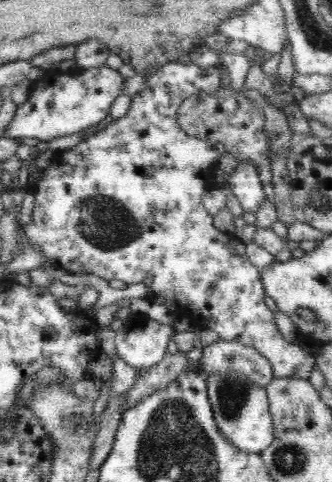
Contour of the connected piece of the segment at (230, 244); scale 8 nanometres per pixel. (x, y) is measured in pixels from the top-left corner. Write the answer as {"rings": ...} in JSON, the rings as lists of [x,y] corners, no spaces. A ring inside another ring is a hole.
{"rings":[[[179,61],[174,62],[168,62],[162,68],[156,70],[154,74],[148,74],[146,76],[146,84],[144,84],[144,90],[141,90],[140,92],[130,96],[130,106],[128,106],[128,110],[126,110],[126,114],[120,118],[114,118],[114,121],[110,122],[110,124],[102,130],[93,130],[87,133],[86,140],[80,142],[79,144],[73,146],[71,149],[64,150],[62,152],[58,152],[55,154],[55,156],[50,160],[50,165],[46,167],[46,170],[44,170],[44,176],[42,176],[42,180],[36,184],[36,194],[34,196],[34,203],[33,203],[33,211],[31,212],[31,220],[30,224],[28,226],[24,227],[24,235],[26,235],[26,240],[28,240],[28,243],[30,245],[34,246],[34,249],[40,249],[40,253],[51,264],[54,264],[55,267],[58,268],[64,268],[64,269],[71,269],[71,270],[78,270],[83,272],[87,272],[90,274],[98,275],[98,278],[104,278],[109,280],[121,280],[122,282],[126,282],[128,285],[130,284],[137,284],[138,282],[144,282],[143,280],[146,280],[147,276],[150,276],[152,278],[152,282],[150,282],[150,295],[148,296],[148,299],[150,301],[153,301],[156,304],[164,305],[173,315],[174,318],[188,318],[189,320],[189,326],[191,330],[198,331],[200,329],[210,328],[210,330],[214,330],[214,332],[218,332],[219,338],[222,340],[233,340],[241,342],[242,344],[246,344],[246,346],[253,346],[262,353],[270,361],[270,365],[272,365],[272,369],[274,371],[274,377],[276,378],[301,378],[301,379],[308,379],[310,377],[311,372],[314,368],[314,365],[316,365],[316,360],[314,358],[314,354],[307,353],[302,349],[302,347],[298,346],[296,343],[290,343],[287,342],[282,335],[280,334],[280,331],[278,331],[278,326],[276,325],[276,322],[274,321],[274,314],[270,309],[267,308],[265,304],[265,291],[263,288],[263,284],[261,282],[261,270],[254,266],[252,262],[246,257],[246,244],[238,240],[237,237],[233,237],[231,233],[229,232],[222,232],[220,230],[217,230],[216,227],[213,226],[212,223],[212,215],[205,209],[205,206],[202,202],[202,196],[206,194],[207,188],[206,184],[208,184],[208,178],[212,180],[212,177],[214,176],[214,171],[217,169],[218,160],[224,156],[225,152],[225,146],[221,142],[216,142],[214,140],[209,140],[209,138],[196,138],[194,135],[186,134],[182,129],[181,126],[178,124],[178,109],[180,108],[180,105],[186,98],[190,98],[190,96],[194,96],[194,94],[200,94],[201,91],[205,92],[205,94],[214,94],[218,88],[220,88],[220,73],[216,66],[214,65],[208,65],[206,68],[201,68],[200,66],[194,64],[194,63],[180,63]]]}

